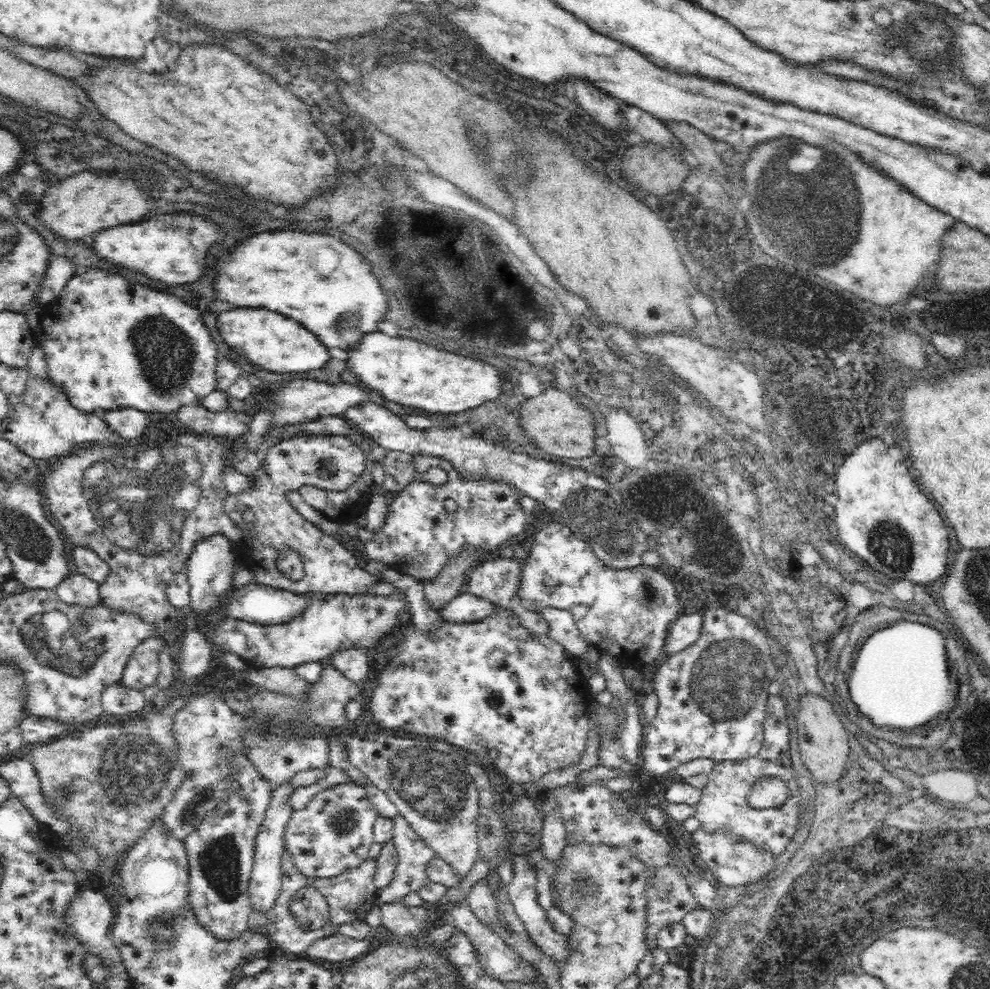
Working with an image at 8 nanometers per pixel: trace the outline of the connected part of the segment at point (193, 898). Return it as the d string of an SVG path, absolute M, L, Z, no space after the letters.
M242 752L237 756L240 776L234 784L234 796L218 808L216 816L204 819L199 832L186 840L191 872L190 905L200 921L216 936L236 938L248 929L250 913L256 911L249 893L255 842L274 791L261 778Z

